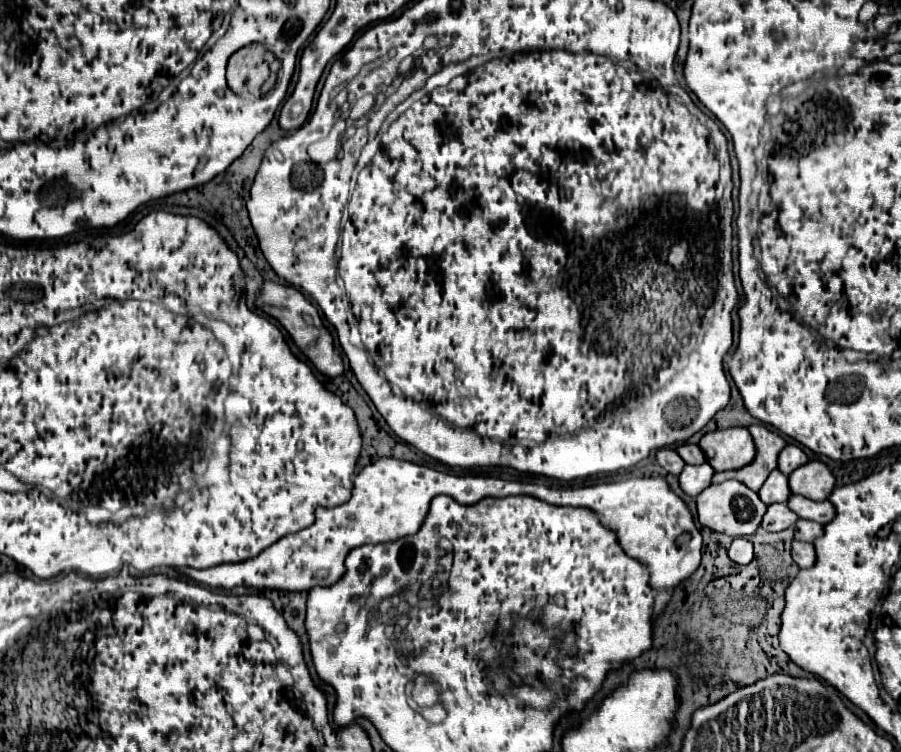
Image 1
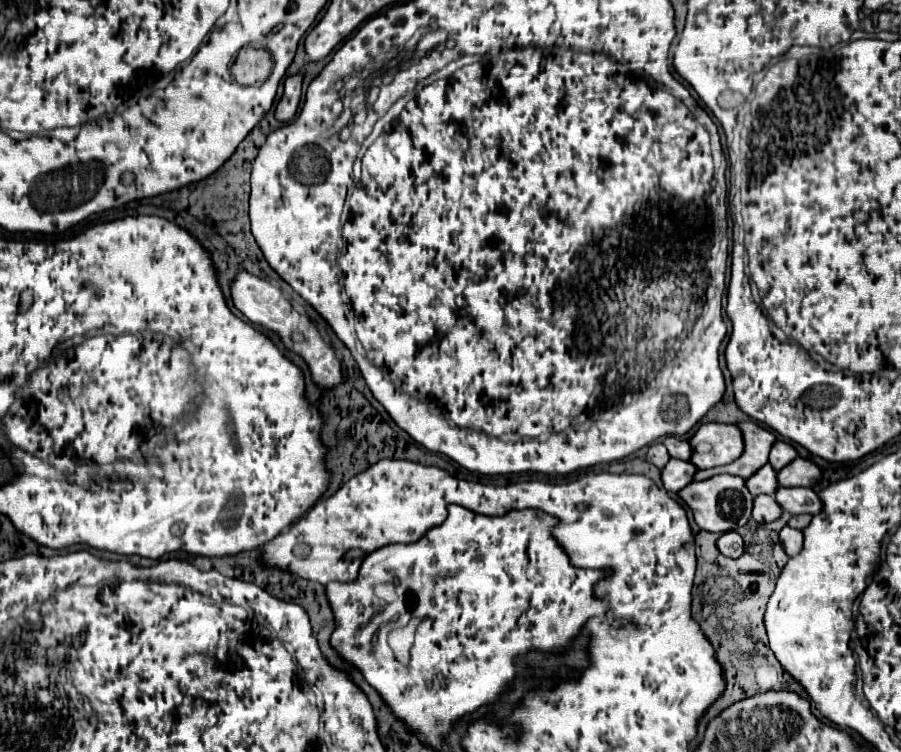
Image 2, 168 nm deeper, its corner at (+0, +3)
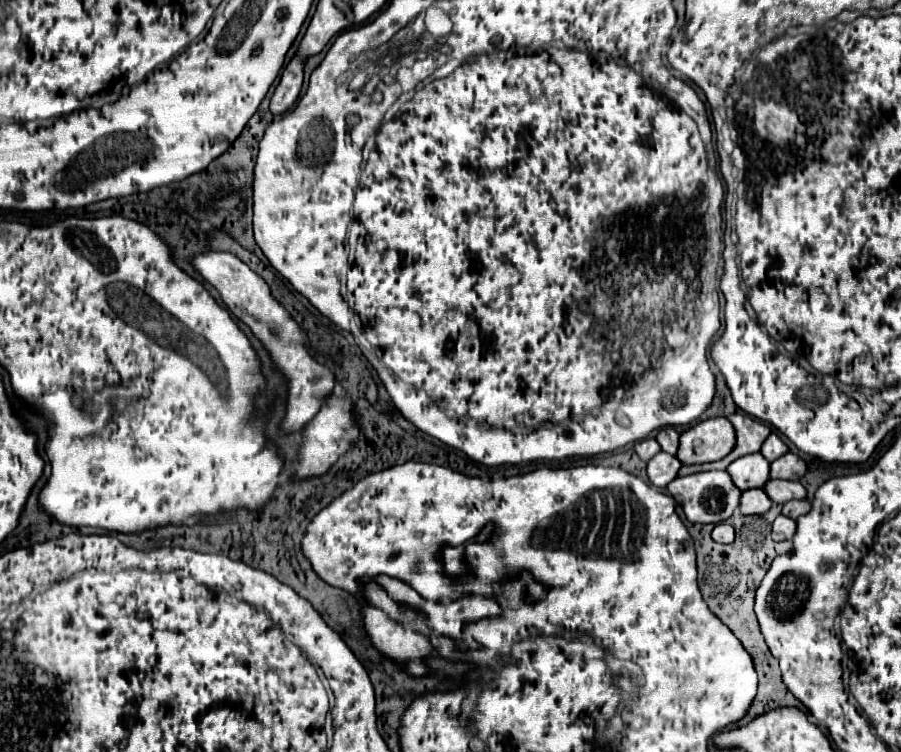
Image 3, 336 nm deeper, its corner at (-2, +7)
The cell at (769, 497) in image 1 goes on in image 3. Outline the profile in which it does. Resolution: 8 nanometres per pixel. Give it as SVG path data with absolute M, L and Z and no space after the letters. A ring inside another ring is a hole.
M753 453L733 461L727 473L733 477L733 483L741 491L761 487L769 479L769 461L761 453Z

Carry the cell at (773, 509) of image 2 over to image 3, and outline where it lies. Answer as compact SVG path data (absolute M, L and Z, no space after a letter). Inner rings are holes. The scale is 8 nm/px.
M747 489L741 493L741 505L739 511L743 515L763 515L771 507L771 499L765 495L763 489Z

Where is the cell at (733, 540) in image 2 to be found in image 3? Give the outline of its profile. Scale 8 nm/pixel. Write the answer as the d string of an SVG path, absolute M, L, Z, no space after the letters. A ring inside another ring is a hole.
M721 523L721 525L715 525L715 529L711 531L711 537L717 543L733 543L735 531L733 531L733 527L729 523Z

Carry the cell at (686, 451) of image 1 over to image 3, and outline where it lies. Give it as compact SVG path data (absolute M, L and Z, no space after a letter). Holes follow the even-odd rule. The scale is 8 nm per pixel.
M673 427L661 429L655 439L657 439L657 443L661 445L661 451L671 453L671 455L677 453L677 449L679 449L679 433L677 433Z

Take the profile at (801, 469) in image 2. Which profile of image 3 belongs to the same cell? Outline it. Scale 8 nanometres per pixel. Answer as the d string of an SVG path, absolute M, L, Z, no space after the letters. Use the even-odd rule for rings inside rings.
M785 453L783 457L775 459L771 463L771 479L801 479L807 473L807 465L799 455L793 453Z

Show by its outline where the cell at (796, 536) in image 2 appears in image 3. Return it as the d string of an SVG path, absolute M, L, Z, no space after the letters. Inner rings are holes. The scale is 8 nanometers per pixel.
M779 515L773 521L773 541L787 541L787 539L791 539L795 535L795 529L797 529L797 523L793 519Z

